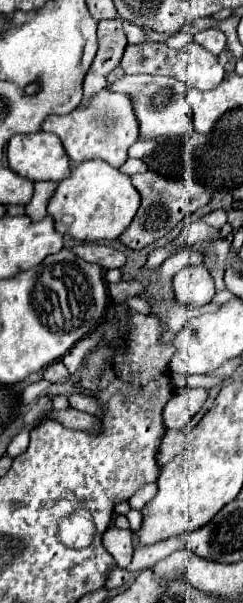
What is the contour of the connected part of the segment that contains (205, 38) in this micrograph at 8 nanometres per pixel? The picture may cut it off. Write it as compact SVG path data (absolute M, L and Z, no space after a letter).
M209 28L209 30L199 32L195 36L195 42L199 42L205 50L209 50L215 56L219 56L225 50L225 34L217 28Z

